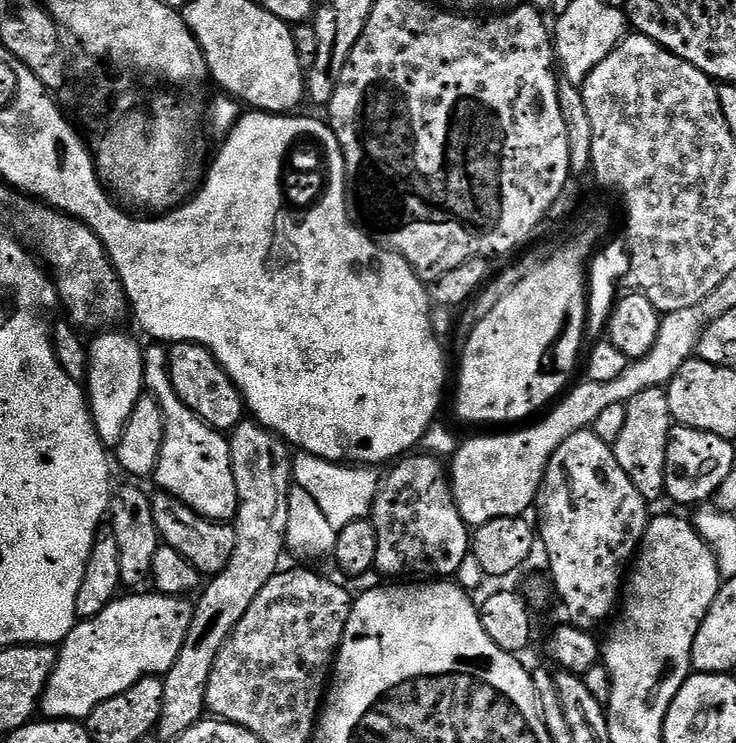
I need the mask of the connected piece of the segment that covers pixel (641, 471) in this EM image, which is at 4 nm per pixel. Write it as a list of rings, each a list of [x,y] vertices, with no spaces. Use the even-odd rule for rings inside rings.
[[[664,388],[642,390],[642,394],[634,394],[634,398],[626,405],[626,426],[622,426],[622,434],[618,434],[618,442],[614,445],[616,461],[634,484],[634,490],[642,494],[646,502],[653,502],[665,495],[664,466],[666,464],[666,446],[670,438],[670,430],[674,426],[670,414],[670,402]]]

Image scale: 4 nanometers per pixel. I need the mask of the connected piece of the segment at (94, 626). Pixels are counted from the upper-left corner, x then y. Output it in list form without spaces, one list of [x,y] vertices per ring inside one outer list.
[[[124,596],[113,599],[102,611],[89,620],[80,620],[72,632],[59,645],[56,665],[40,698],[39,711],[49,720],[83,721],[102,702],[130,690],[143,676],[163,677],[174,666],[178,650],[190,626],[192,604],[178,596]]]

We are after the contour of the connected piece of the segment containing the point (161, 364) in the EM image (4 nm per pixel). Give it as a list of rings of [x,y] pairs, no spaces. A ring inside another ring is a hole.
[[[150,346],[144,348],[144,387],[150,393],[152,399],[156,400],[162,412],[162,418],[164,419],[164,437],[162,438],[160,457],[156,463],[154,480],[157,480],[157,482],[160,483],[159,487],[167,492],[169,496],[174,497],[174,499],[180,501],[180,503],[186,505],[188,508],[193,508],[197,514],[206,517],[207,520],[214,520],[217,522],[231,521],[236,515],[236,491],[234,490],[234,474],[232,473],[232,467],[230,466],[230,446],[228,445],[225,433],[217,432],[216,429],[211,428],[205,420],[200,420],[198,414],[194,414],[190,410],[190,406],[186,406],[186,402],[182,402],[182,398],[178,398],[178,394],[170,382],[170,374],[168,373],[168,348],[164,346],[152,347],[156,348],[150,348]]]

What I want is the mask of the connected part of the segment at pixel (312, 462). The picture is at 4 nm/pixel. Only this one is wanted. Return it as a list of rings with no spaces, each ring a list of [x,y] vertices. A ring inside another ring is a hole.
[[[300,454],[292,462],[292,479],[322,510],[326,522],[334,529],[350,526],[350,522],[368,520],[372,515],[372,503],[382,479],[382,472],[376,466],[353,466],[334,460],[323,460],[317,456]]]

